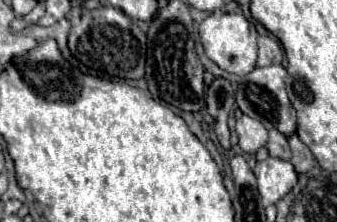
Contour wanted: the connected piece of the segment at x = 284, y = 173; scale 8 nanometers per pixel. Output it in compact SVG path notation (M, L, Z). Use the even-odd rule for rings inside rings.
M268 157L264 161L258 161L254 173L258 179L258 191L262 195L264 205L278 203L298 183L298 173L294 165L278 157Z

